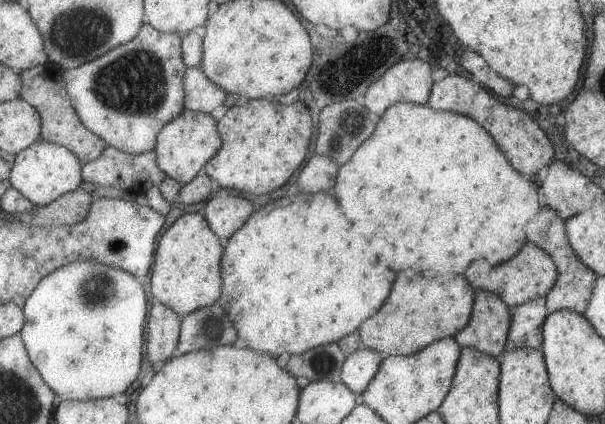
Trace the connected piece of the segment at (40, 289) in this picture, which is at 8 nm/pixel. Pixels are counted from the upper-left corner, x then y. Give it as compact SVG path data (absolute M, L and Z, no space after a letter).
M95 260L79 261L47 275L26 298L27 322L20 332L33 364L63 401L123 397L139 378L147 353L149 296L141 278Z

